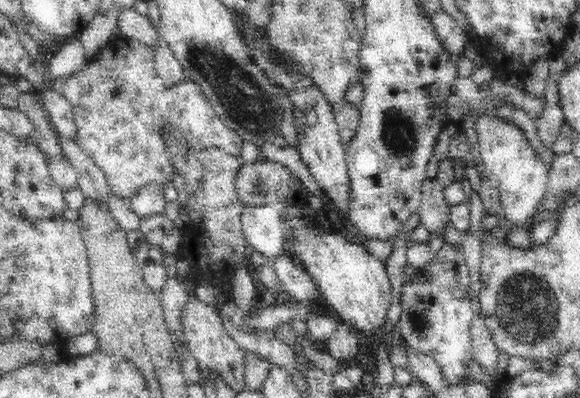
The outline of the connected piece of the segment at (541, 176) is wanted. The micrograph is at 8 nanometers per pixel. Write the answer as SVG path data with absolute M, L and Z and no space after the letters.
M492 113L489 115L480 115L475 122L484 166L483 174L499 190L504 218L514 228L528 229L535 223L536 212L546 196L549 169L542 163L539 154L534 151L521 129Z

